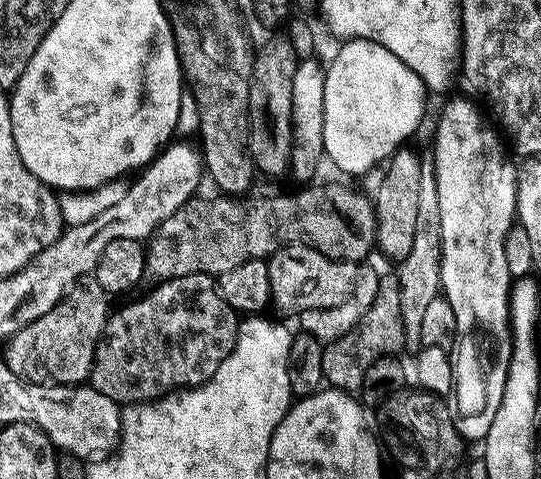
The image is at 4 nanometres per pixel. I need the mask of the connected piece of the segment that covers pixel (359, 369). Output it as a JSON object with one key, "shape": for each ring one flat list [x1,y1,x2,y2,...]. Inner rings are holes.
{"shape":[[379,275,376,298,372,298,372,306,340,338,333,340,331,344,325,345,322,350,322,379,329,387,339,389,343,392,353,393,361,389,364,382,364,370,372,366,382,356,393,356,401,353,402,343,407,343,408,337,404,318,400,310,400,282,397,275]]}

